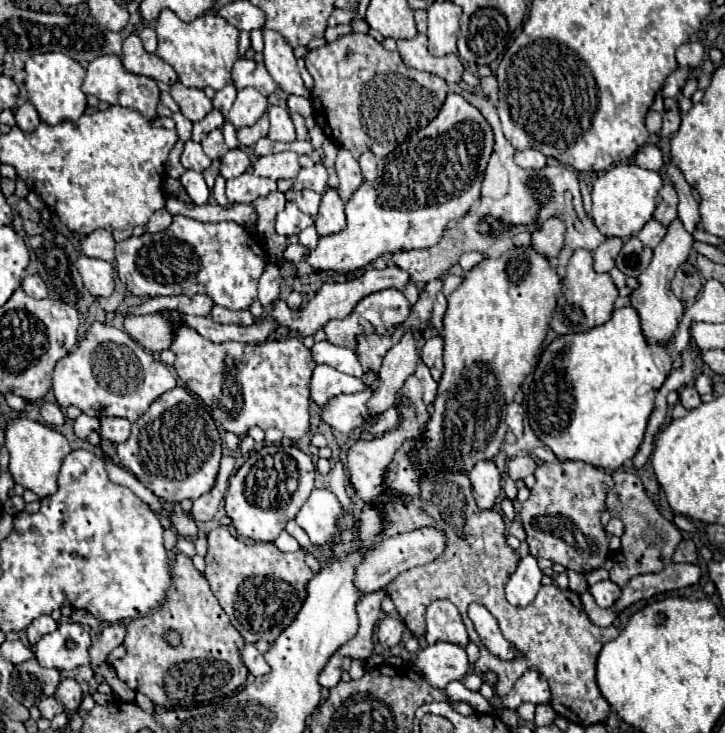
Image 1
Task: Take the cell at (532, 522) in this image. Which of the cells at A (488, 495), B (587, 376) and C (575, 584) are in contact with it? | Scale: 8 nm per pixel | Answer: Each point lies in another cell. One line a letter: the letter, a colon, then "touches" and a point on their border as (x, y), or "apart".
A: apart
B: touches (588, 463)
C: touches (576, 571)

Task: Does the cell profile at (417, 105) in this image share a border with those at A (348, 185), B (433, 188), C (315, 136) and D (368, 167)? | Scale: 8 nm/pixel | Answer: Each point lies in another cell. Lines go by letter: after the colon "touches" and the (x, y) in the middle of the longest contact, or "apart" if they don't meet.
A: touches (349, 151)
B: touches (419, 129)
C: touches (323, 131)
D: touches (371, 152)

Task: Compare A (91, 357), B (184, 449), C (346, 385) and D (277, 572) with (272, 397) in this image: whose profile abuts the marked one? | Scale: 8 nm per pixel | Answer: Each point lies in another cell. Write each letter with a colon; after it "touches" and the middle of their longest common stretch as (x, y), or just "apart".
A: touches (175, 374)
B: touches (201, 401)
C: touches (309, 382)
D: apart

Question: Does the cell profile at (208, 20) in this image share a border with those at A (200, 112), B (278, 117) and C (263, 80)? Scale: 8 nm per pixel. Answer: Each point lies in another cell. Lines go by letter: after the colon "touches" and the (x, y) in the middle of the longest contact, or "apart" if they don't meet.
A: touches (188, 86)
B: apart
C: touches (231, 69)

